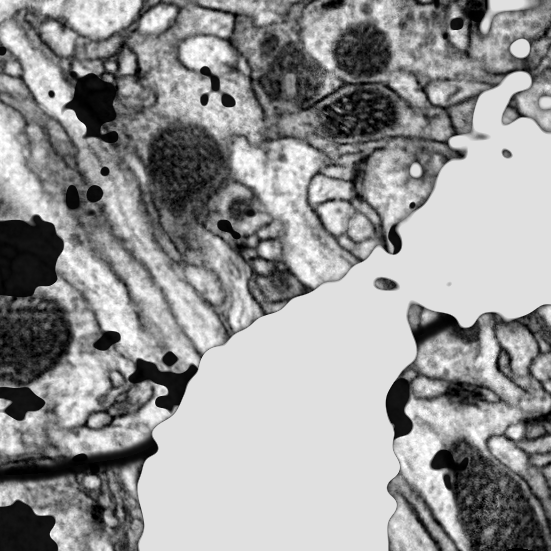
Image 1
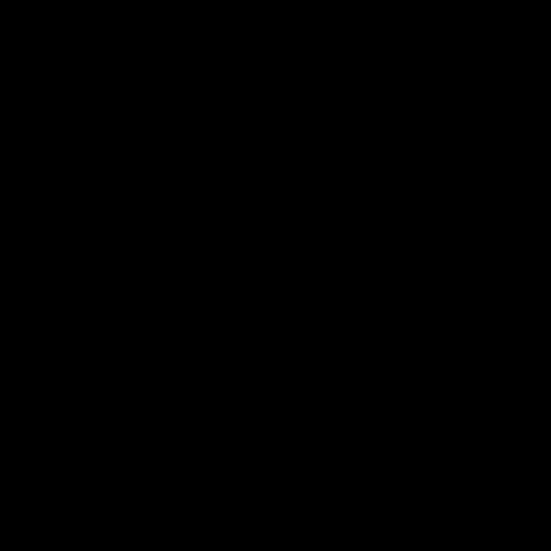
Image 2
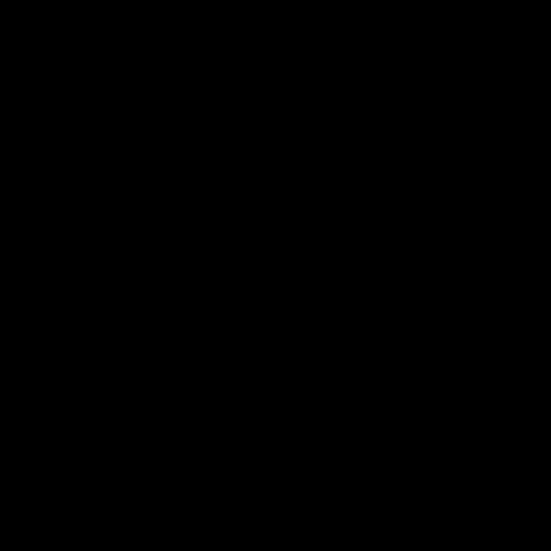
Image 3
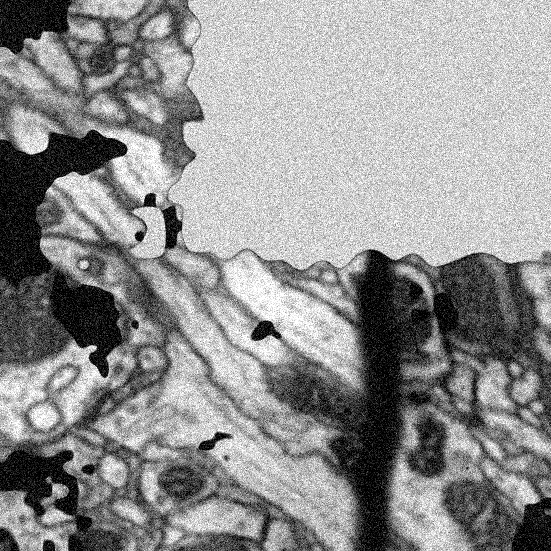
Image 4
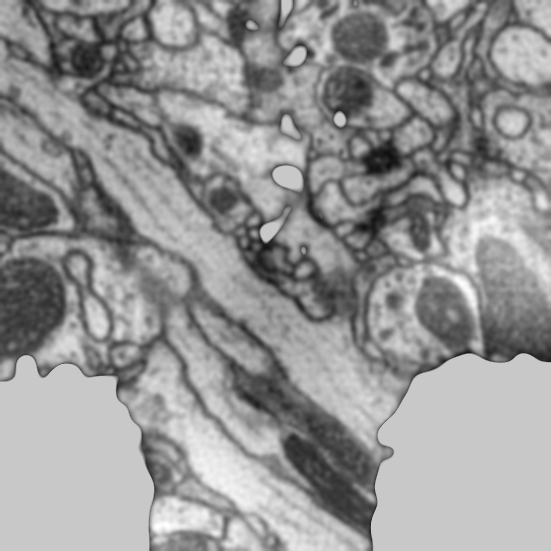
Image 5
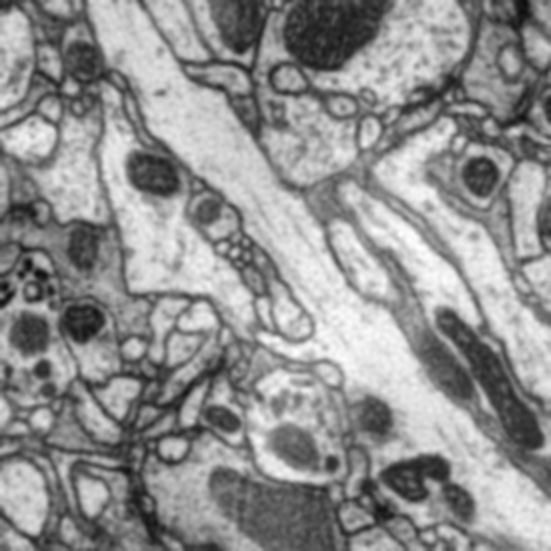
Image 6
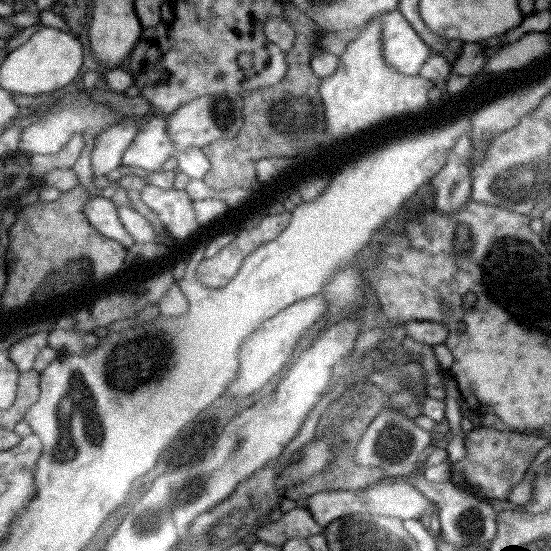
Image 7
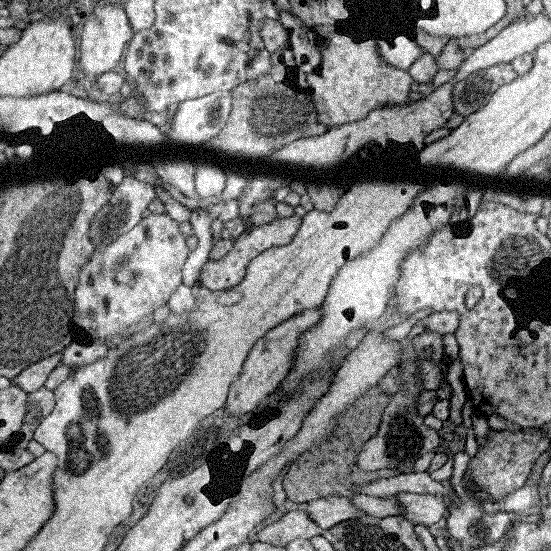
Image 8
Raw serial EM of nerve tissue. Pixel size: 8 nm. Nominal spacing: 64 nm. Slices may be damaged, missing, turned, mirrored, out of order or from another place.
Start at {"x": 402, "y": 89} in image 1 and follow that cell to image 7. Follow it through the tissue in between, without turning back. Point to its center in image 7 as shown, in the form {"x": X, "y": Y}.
{"x": 106, "y": 156}

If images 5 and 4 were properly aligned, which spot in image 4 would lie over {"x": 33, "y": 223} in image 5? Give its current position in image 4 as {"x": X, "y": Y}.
{"x": 45, "y": 224}

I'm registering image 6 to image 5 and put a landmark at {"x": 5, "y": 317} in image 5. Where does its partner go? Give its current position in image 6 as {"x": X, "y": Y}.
{"x": 346, "y": 12}

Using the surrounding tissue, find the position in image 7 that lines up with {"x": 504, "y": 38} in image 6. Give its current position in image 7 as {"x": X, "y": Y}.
{"x": 531, "y": 462}

